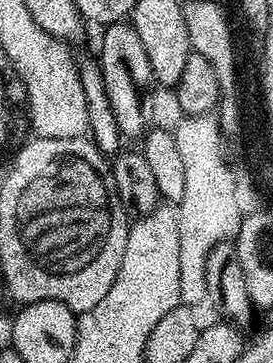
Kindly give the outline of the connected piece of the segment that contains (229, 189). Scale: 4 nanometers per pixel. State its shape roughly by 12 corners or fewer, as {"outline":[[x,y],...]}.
{"outline":[[214,115],[174,131],[184,166],[180,303],[207,299],[205,263],[245,212]]}

